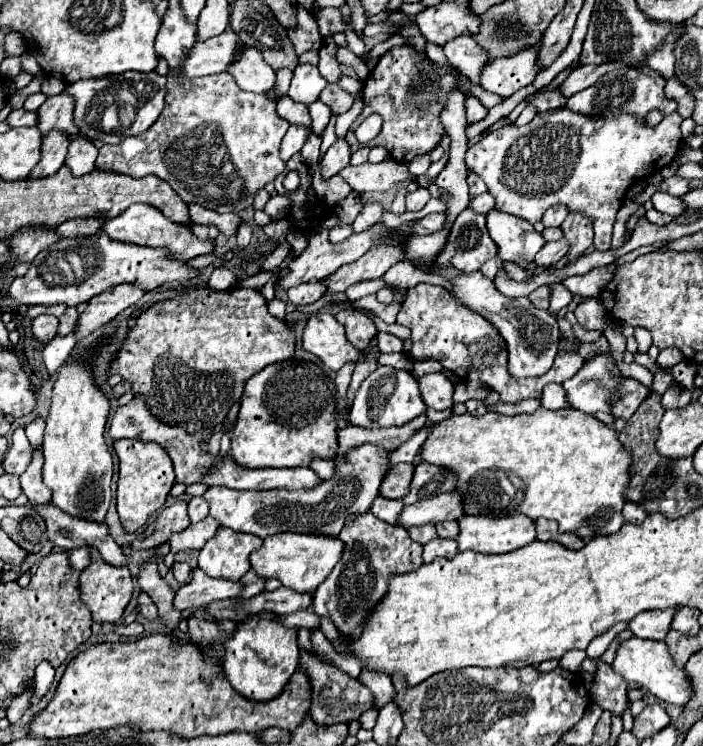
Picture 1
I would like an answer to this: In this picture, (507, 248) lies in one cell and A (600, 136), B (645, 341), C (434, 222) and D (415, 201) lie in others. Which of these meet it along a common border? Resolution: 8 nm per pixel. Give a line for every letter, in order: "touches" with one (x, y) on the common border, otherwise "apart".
A: touches (514, 214)
B: apart
C: apart
D: apart

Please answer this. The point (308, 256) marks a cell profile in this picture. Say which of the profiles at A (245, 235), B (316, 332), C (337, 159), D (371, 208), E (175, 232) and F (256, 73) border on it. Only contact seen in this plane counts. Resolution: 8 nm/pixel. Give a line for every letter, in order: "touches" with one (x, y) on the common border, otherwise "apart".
A: apart
B: apart
C: apart
D: touches (367, 229)
E: apart
F: apart

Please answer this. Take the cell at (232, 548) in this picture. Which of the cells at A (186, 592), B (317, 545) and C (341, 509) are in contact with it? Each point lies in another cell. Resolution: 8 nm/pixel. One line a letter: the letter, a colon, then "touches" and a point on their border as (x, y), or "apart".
A: touches (216, 577)
B: touches (251, 551)
C: touches (242, 532)

